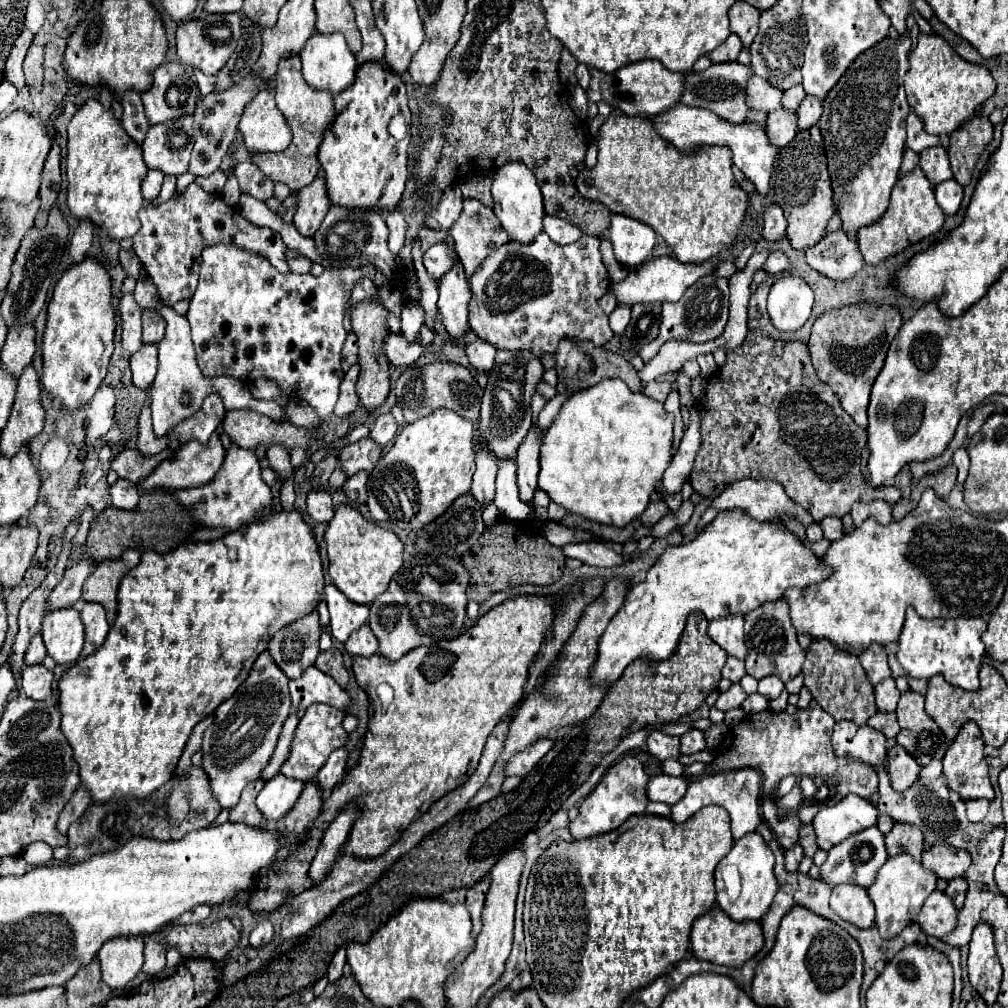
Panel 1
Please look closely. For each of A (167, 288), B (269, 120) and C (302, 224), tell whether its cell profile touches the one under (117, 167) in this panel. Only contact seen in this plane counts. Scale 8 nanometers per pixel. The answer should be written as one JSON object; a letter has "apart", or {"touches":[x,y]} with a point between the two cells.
{"A":{"touches":[139,220]},"B":"apart","C":"apart"}

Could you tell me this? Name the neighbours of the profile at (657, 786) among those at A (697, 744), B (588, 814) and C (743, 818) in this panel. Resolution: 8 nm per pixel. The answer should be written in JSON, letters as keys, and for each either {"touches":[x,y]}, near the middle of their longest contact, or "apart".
{"A":"apart","B":{"touches":[645,790]},"C":{"touches":[682,796]}}

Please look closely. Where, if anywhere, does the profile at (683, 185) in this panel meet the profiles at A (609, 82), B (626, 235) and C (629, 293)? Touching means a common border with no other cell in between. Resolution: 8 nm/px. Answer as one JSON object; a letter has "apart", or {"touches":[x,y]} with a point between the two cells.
{"A":{"touches":[631,115]},"B":{"touches":[639,221]},"C":{"touches":[691,262]}}

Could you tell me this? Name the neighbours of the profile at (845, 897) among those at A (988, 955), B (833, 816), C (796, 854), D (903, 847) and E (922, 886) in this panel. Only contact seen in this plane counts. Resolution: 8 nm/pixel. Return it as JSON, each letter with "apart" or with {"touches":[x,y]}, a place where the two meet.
{"A":"apart","B":"apart","C":"apart","D":"apart","E":{"touches":[873,904]}}

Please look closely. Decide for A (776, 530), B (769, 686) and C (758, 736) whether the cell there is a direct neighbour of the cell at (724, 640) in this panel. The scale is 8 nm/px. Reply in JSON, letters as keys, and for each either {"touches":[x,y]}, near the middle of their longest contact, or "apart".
{"A":{"touches":[726,615]},"B":"apart","C":"apart"}

